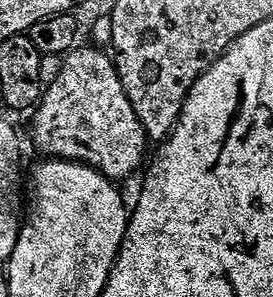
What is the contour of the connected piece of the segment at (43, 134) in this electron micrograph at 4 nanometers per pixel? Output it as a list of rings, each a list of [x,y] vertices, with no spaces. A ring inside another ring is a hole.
[[[78,47],[64,57],[59,78],[44,89],[36,109],[37,117],[33,120],[33,140],[41,152],[46,152],[46,157],[57,158],[62,155],[61,140],[66,140],[75,147],[67,153],[68,159],[73,162],[84,162],[102,172],[106,178],[114,182],[122,182],[141,164],[145,156],[147,137],[145,129],[137,120],[135,110],[123,90],[123,82],[119,78],[116,66],[104,51],[96,47]]]

